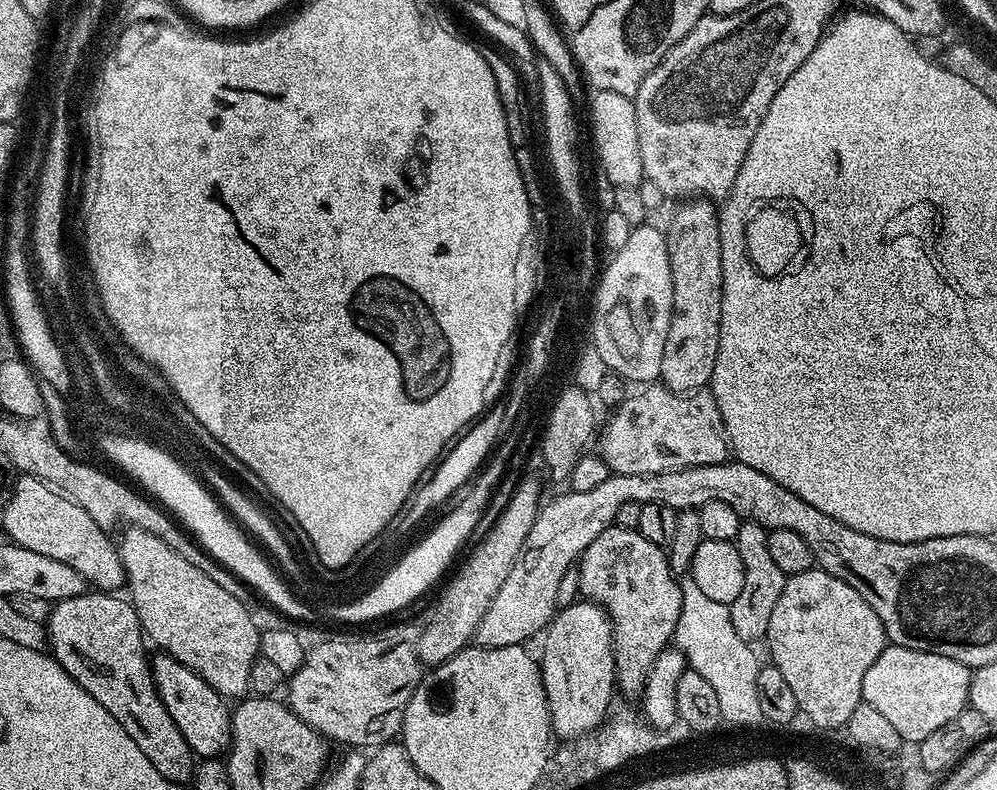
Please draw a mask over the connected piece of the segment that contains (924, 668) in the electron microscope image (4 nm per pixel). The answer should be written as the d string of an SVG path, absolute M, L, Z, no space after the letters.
M889 643L882 654L878 654L874 666L866 670L862 700L890 721L890 726L898 730L901 741L919 742L926 738L926 734L934 734L938 726L946 726L950 718L965 708L972 673L973 669L962 662L954 662L954 658Z

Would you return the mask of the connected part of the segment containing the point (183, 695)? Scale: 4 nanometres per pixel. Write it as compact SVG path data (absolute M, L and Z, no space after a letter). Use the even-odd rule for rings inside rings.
M160 652L151 657L152 678L156 689L170 714L174 718L174 726L182 730L182 738L191 746L197 757L219 757L227 753L232 742L232 712L225 697L214 690L190 666L182 666L170 654ZM229 704L229 708L228 708Z

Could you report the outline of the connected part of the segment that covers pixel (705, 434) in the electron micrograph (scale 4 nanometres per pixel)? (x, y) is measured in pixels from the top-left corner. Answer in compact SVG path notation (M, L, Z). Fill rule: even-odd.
M653 382L637 392L640 393L629 395L613 411L617 412L605 428L603 425L599 440L609 473L658 474L690 466L720 464L729 459L726 426L711 391L681 394L670 391L663 383Z

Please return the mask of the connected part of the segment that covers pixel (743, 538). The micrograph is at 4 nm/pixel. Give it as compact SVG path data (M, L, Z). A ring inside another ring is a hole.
M746 520L741 523L734 541L738 554L742 558L742 570L746 570L746 582L742 582L742 594L738 594L738 598L734 598L734 602L730 606L730 618L734 622L734 630L738 630L738 638L749 642L763 641L767 637L770 614L774 614L774 606L778 602L778 598L782 598L786 579L782 570L778 570L778 566L770 554L768 534L769 529L763 528L761 524L755 524L753 520Z

